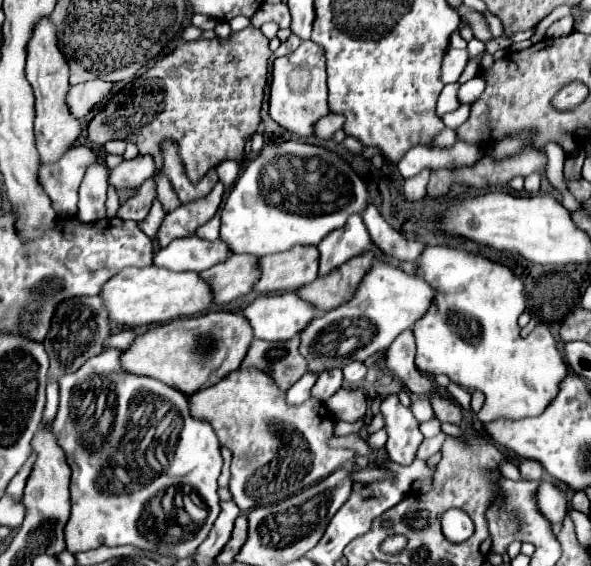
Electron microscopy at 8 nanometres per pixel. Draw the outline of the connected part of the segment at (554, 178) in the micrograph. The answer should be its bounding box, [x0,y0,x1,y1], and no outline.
[544,142,566,189]

